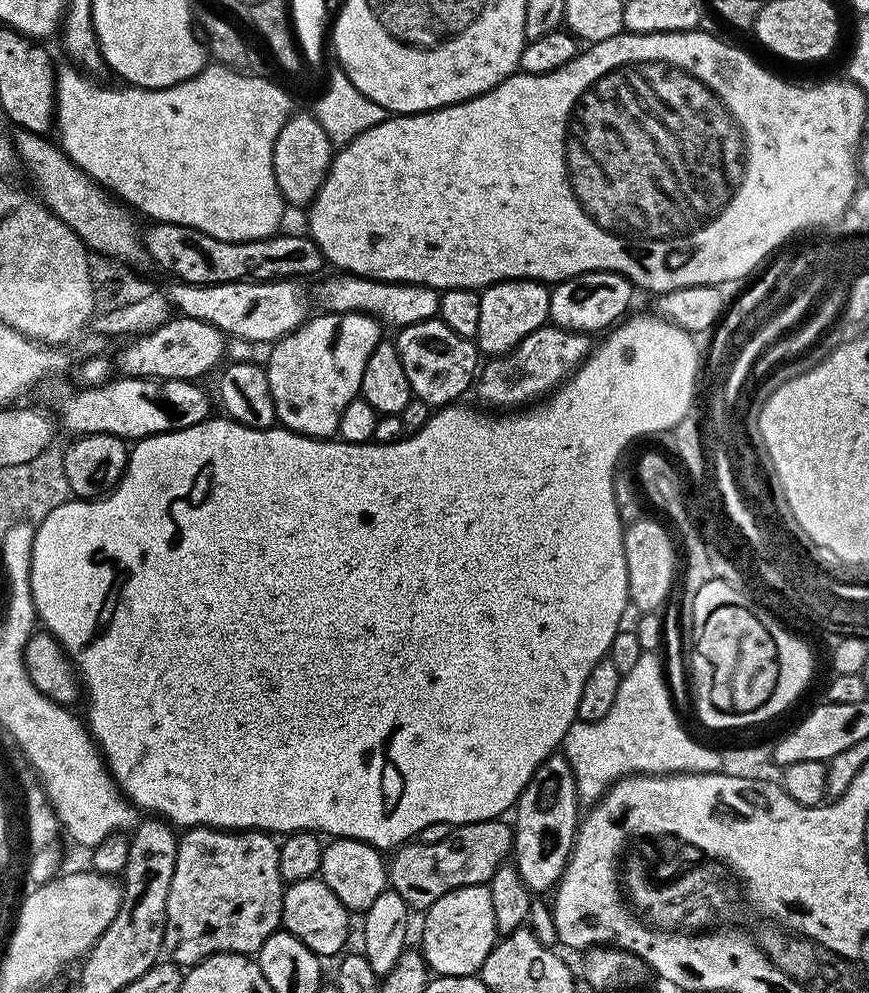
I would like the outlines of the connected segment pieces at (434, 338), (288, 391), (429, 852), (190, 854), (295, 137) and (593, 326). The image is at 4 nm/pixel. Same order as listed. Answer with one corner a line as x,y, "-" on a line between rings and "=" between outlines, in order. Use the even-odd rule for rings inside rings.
439,318
406,325
395,335
398,358
402,358
402,370
406,370
406,382
410,382
415,399
426,402
433,409
442,408
457,403
460,395
473,387
478,376
478,349
472,340
454,334
454,330
=
365,312
330,313
313,315
299,324
290,334
275,341
267,349
268,364
264,368
273,396
272,410
275,419
289,432
313,438
332,438
340,431
340,418
346,406
360,396
362,370
366,370
366,358
374,346
382,343
382,324
=
507,819
483,820
453,827
442,842
405,842
395,849
396,857
387,865
390,888
402,896
409,909
427,910
442,894
466,886
488,886
495,871
512,852
513,825
=
187,829
177,842
177,862
166,900
167,959
177,966
191,966
220,952
259,953
266,938
281,927
286,882
278,870
279,853
279,843
259,830
=
289,115
274,142
272,179
275,191
279,192
289,205
308,206
315,200
316,191
322,186
328,167
332,164
334,145
326,130
322,130
322,126
316,121
315,115
296,115
=
584,272
581,276
559,281
551,289
552,297
550,298
548,319
555,327
564,328
567,332
595,334
594,332
601,331
600,333
603,333
629,315
630,310
625,308
624,304
627,304
630,309
633,307
634,296
632,292
634,293
634,285
622,274
617,272

